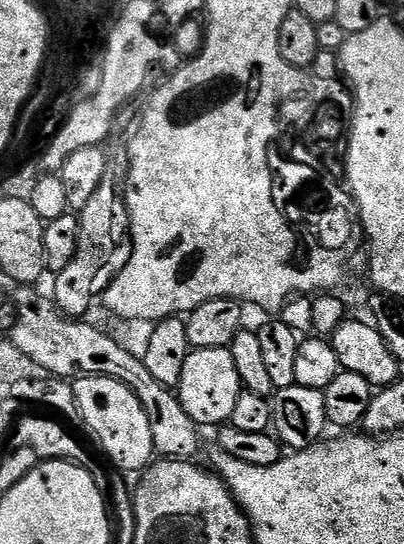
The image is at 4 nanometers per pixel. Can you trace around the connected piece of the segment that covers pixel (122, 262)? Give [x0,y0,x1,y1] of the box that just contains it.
[52,189,130,319]

